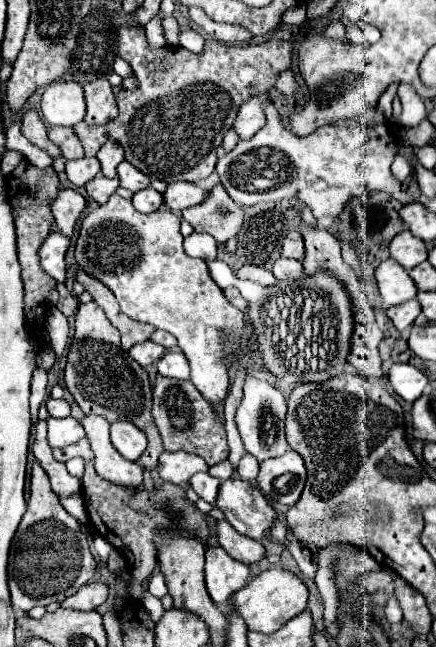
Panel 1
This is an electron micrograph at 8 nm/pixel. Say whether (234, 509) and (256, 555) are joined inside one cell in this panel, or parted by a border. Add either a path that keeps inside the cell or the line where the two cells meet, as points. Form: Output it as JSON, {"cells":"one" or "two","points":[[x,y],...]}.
{"cells":"two","points":[[225,518],[238,533],[260,542]]}

